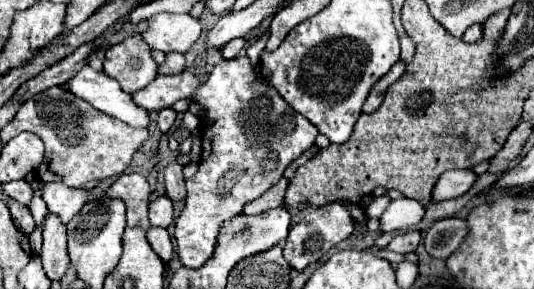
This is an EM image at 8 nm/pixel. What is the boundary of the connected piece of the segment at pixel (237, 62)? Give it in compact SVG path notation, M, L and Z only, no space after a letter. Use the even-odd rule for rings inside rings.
M248 56L222 60L204 84L196 74L184 70L180 74L158 74L156 80L132 94L136 106L148 112L170 108L184 98L194 98L204 108L198 126L202 156L198 172L186 180L188 194L176 218L174 238L178 260L186 268L200 268L214 252L220 224L240 214L246 202L274 186L284 170L314 144L318 130L302 114L296 114L286 100L266 100L270 98L270 82L260 72L260 64L254 66Z

